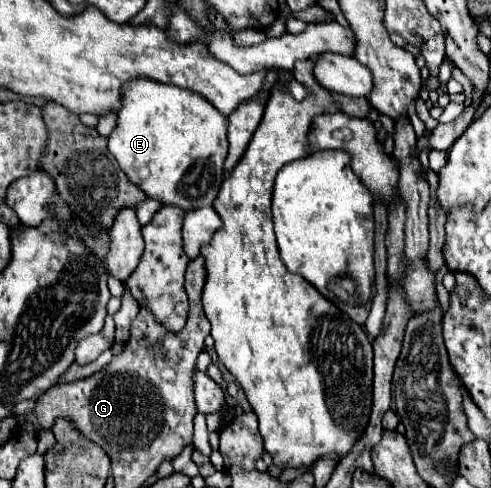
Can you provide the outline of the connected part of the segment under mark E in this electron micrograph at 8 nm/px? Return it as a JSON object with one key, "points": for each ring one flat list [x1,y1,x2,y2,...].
{"points":[[134,79,124,85,118,125,108,139,108,151,116,157,128,179,148,197,176,205,184,211,212,205,222,185,228,119,204,97,176,85,160,85,150,79]]}

